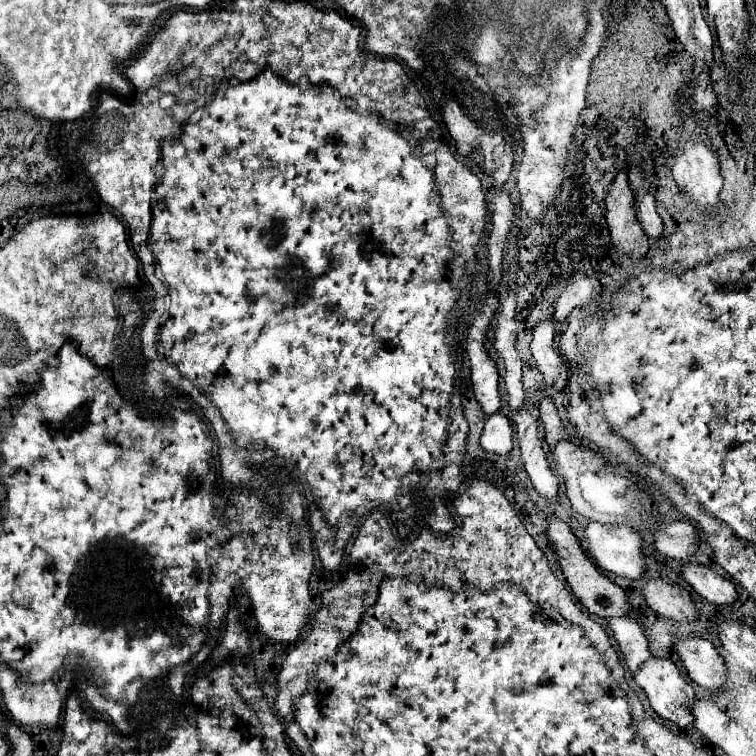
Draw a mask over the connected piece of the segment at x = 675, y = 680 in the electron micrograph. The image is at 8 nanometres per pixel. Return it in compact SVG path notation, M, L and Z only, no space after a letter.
M651 657L651 659L647 659L639 667L639 671L635 673L635 683L647 693L649 703L651 703L653 711L659 717L677 723L681 729L687 729L693 723L691 707L695 703L695 691L693 691L691 683L679 673L677 665L669 657Z

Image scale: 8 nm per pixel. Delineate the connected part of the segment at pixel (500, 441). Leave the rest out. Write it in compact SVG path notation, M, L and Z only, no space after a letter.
M495 413L487 419L479 443L487 453L506 455L513 449L511 433L513 433L513 427L509 419Z

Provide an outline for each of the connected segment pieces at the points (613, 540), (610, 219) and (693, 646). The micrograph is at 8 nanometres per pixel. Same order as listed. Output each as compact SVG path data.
M589 521L583 529L585 533L585 541L587 541L587 555L595 561L595 565L607 573L615 573L615 575L623 575L629 579L641 579L643 571L645 571L645 559L641 555L641 545L643 539L637 531L633 531L631 527L625 525L603 525L603 523L595 523Z
M621 169L613 179L603 203L605 203L605 219L611 231L611 241L617 253L643 257L649 249L647 235L635 213L633 191L629 187L625 169Z
M691 635L685 641L675 641L675 653L697 685L717 691L727 683L725 663L711 641Z

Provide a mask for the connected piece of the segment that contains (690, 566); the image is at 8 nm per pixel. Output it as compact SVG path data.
M685 563L681 567L683 579L695 589L699 597L715 605L731 605L737 599L735 585L699 563Z

